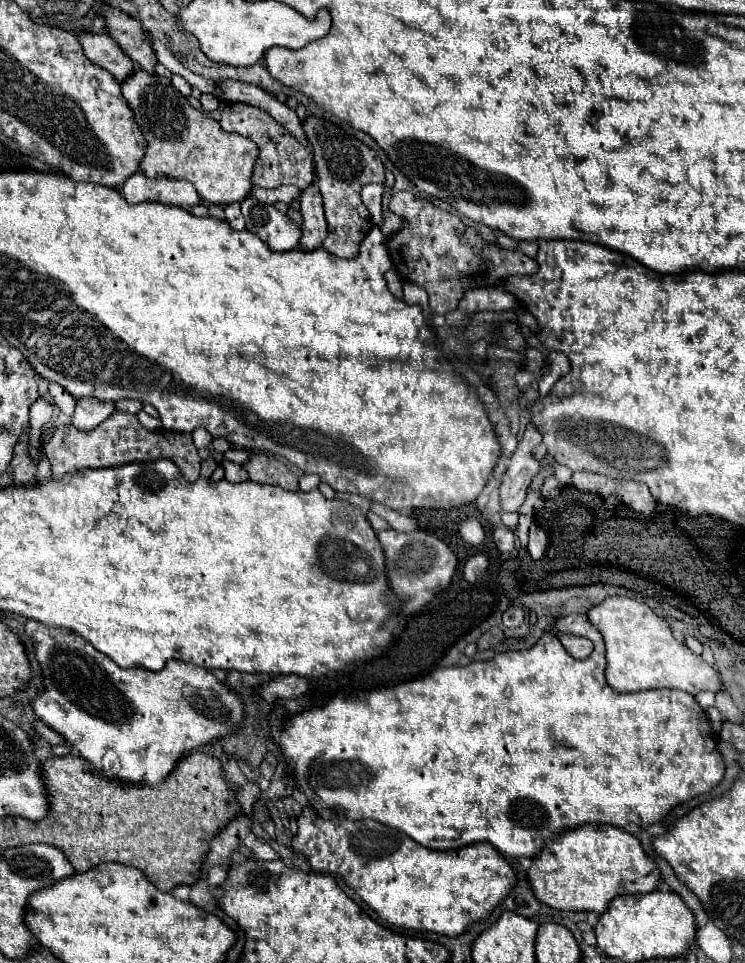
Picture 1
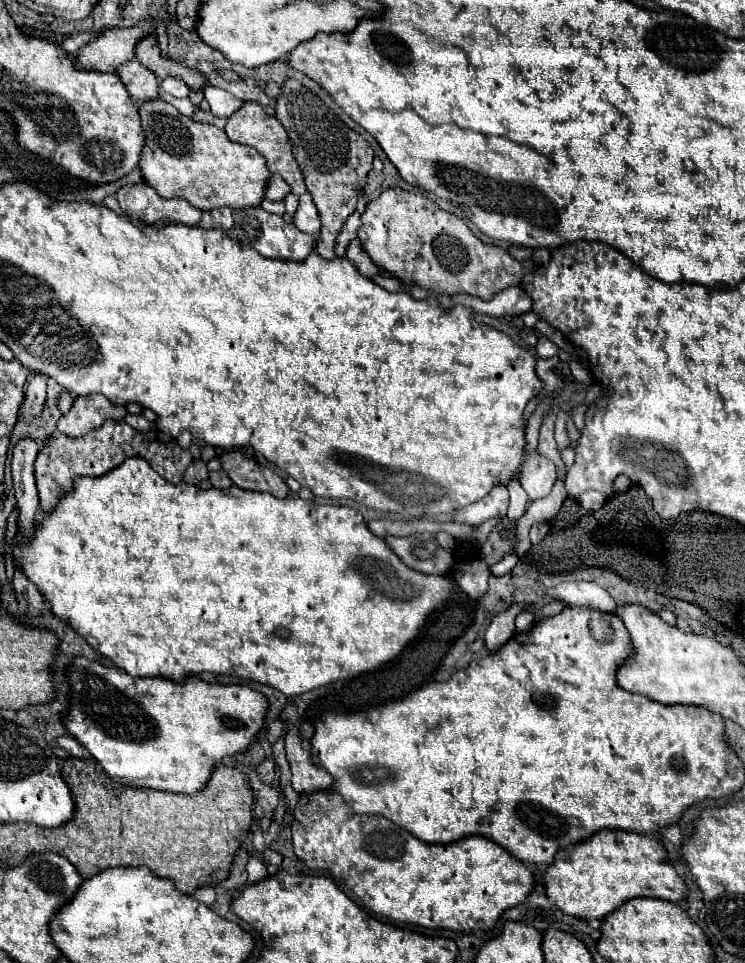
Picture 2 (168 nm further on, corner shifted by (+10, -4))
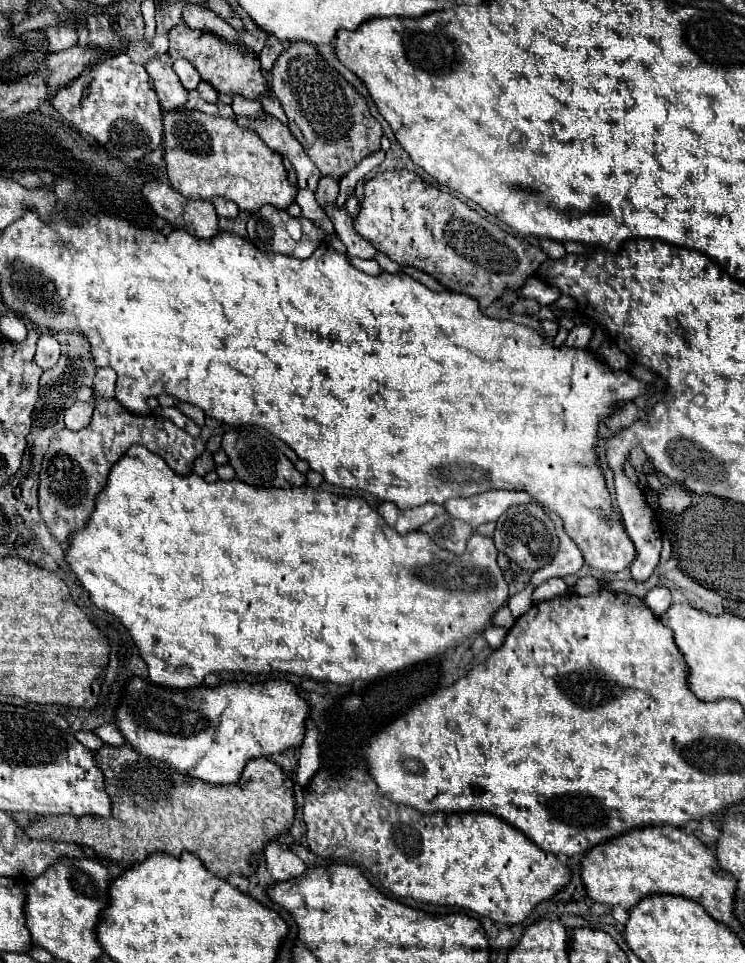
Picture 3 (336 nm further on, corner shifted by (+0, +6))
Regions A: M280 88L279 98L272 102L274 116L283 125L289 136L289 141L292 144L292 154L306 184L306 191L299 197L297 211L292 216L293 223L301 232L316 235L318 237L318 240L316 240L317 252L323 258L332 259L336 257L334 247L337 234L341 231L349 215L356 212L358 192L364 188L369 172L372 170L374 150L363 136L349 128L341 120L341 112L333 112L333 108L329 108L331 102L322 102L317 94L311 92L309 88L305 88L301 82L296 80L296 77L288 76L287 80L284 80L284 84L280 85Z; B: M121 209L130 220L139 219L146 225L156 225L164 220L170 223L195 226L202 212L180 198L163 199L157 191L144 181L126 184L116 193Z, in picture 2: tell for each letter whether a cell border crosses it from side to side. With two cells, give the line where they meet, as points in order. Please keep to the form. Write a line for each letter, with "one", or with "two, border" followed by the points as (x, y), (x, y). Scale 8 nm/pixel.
A: two, border (306, 191), (311, 196), (320, 218), (320, 228), (317, 236)
B: one

